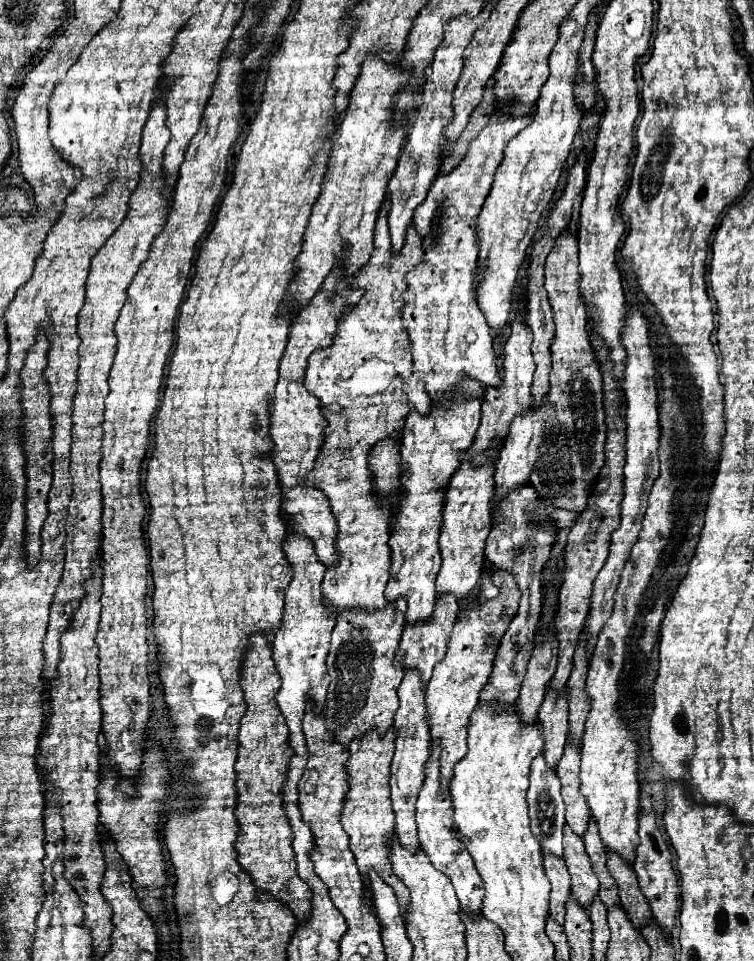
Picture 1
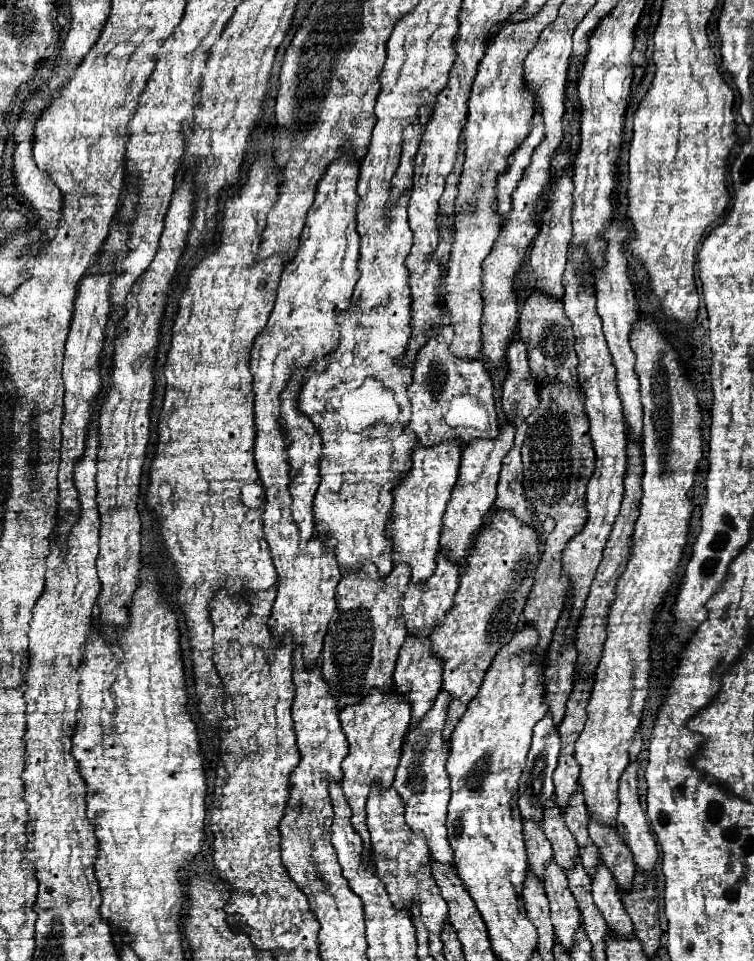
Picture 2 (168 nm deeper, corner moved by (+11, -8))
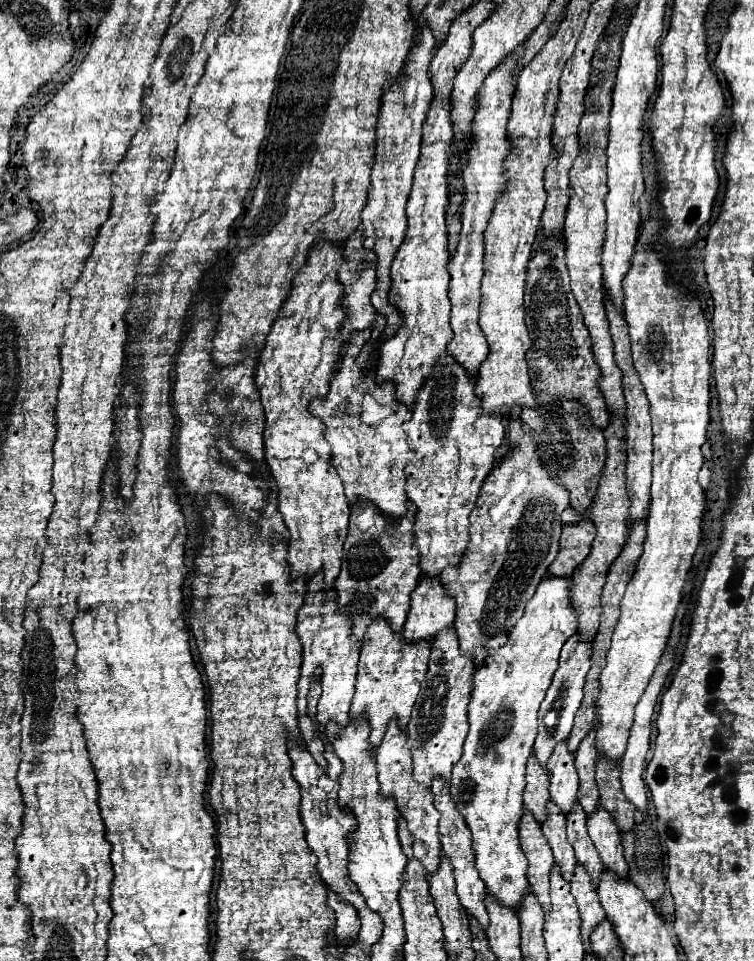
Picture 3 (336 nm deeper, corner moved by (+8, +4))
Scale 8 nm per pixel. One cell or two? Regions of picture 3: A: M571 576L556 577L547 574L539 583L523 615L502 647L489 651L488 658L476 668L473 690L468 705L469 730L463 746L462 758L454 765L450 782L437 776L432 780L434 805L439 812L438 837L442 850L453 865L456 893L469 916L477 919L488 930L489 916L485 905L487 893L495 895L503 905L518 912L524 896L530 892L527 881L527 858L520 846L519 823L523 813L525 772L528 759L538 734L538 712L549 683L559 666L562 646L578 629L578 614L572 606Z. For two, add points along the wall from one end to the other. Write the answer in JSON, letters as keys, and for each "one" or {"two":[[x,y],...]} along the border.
{"A":{"two":[[449,782],[451,799],[471,834],[475,869],[483,880],[487,892]]}}

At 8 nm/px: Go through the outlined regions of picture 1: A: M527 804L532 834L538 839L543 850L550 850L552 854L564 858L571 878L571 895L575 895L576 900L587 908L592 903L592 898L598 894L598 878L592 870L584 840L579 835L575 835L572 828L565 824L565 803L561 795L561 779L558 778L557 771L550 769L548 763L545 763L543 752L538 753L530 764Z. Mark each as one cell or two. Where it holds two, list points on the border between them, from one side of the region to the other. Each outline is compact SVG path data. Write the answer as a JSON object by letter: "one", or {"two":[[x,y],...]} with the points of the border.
{"A":{"two":[[565,824],[562,828],[563,856]]}}

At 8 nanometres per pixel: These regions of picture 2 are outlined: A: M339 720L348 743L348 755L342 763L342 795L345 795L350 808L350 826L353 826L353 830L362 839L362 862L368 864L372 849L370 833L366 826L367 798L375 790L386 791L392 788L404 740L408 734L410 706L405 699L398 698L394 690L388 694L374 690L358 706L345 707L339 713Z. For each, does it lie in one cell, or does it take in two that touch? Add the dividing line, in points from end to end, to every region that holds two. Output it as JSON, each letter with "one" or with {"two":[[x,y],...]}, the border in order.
{"A":"one"}

